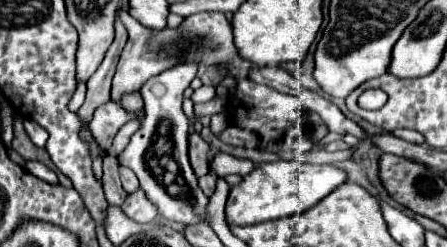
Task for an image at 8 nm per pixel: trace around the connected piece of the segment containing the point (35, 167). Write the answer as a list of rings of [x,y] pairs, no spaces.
[[[27,162],[27,172],[31,172],[33,176],[37,176],[39,180],[43,180],[47,184],[59,184],[57,174],[51,168],[47,168],[45,164],[41,164],[41,162]]]

